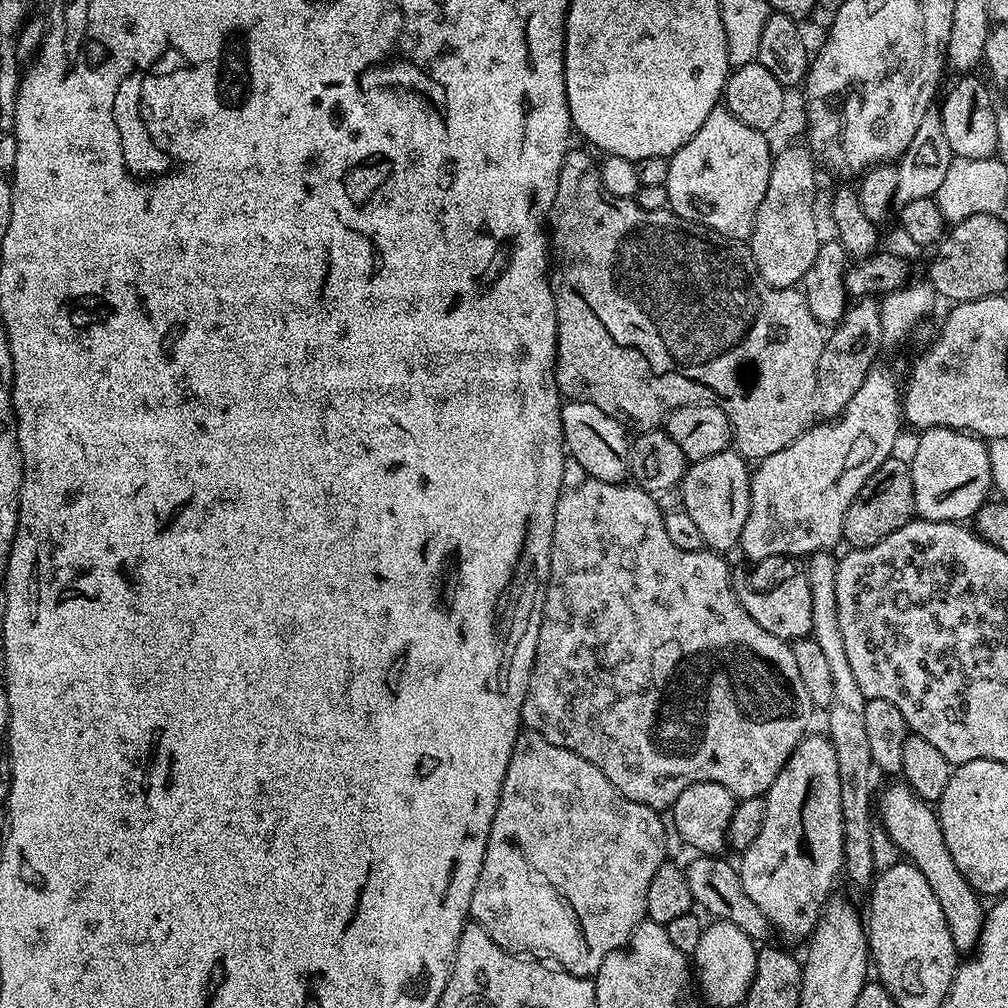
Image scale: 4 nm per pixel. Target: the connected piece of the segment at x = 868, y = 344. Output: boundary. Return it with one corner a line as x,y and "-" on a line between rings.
860,298
849,307
835,325
827,333
822,358
818,360
818,408
825,417
835,418
848,408
850,398
858,394
858,390
866,382
866,374
877,363
876,355
880,352
880,344
884,340
880,305
875,299

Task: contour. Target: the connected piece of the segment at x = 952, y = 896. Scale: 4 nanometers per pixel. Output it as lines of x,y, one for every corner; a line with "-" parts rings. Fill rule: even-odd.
897,782
897,784
890,785
881,796
879,793
878,816
879,819
880,816
884,819
884,828
888,831
893,846
901,848
908,855
905,857
912,865
918,870
922,870
926,882
930,882
930,890
934,890
934,898
938,898
938,906
942,906
942,914
946,914
946,926
950,926
950,938
954,942
957,953
971,954
975,952
976,943
982,934
986,908
985,905
980,905
981,897
972,887
972,883
964,877
962,870
958,870
958,866
954,866
954,858
950,854
950,850
946,850
946,838
942,838
942,826
937,809
929,801
921,800
907,784

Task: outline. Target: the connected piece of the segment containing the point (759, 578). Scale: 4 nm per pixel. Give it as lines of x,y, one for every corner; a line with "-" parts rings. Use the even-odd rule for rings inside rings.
771,556
759,561
749,572
737,571
734,576
736,601
774,638
789,642
803,640
811,633
814,610
810,602
810,582
808,573
800,568
795,559

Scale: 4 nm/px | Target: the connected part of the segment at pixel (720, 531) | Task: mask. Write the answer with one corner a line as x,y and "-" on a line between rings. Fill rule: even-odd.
736,450
719,452
710,458
702,458
689,463
688,472
682,481
684,490
683,509
690,514
690,518
698,526
698,531
702,533
705,545
711,551
724,554
727,553
727,548
735,549
739,545
742,526
746,526
746,516
750,514
751,481
749,461
745,460

